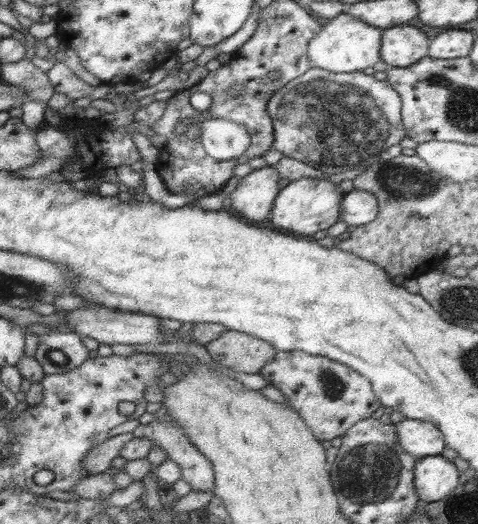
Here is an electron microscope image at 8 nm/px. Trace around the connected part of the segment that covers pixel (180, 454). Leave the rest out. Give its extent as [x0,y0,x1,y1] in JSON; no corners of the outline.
[133,419,215,491]

